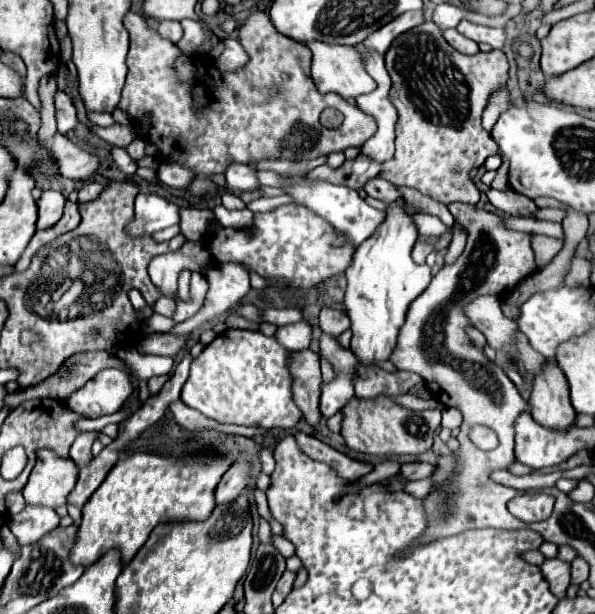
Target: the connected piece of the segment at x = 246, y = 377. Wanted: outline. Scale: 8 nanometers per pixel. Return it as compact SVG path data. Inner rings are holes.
M226 329L220 333L190 365L190 377L182 387L180 399L218 423L234 423L262 429L292 429L302 413L292 401L292 377L288 371L288 351L276 343L274 337L266 337L260 331Z

